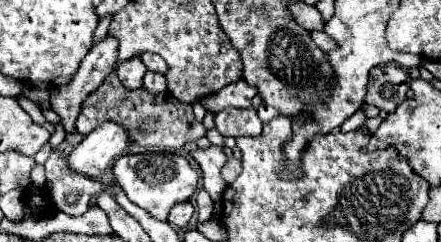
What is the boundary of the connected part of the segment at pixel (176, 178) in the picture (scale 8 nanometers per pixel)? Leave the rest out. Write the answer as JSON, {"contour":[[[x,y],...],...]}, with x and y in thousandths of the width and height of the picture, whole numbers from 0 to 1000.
{"contour":[[[342,628],[274,645],[256,686],[256,719],[261,719],[265,760],[293,810],[293,826],[302,843],[338,868],[356,909],[379,909],[388,860],[406,835],[429,826],[438,810],[438,793],[447,785],[447,752],[451,752],[451,719],[433,694],[433,678],[415,645],[388,636],[388,628],[374,628],[374,645],[342,636]]]}

